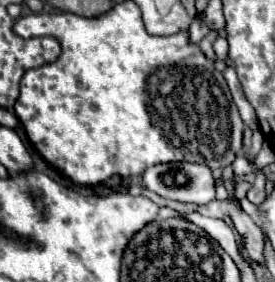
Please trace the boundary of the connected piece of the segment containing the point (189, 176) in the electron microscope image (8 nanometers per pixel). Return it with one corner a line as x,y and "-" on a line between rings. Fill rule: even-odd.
161,163
143,173
145,187
161,197
205,205
215,199
215,179
207,165
201,163

